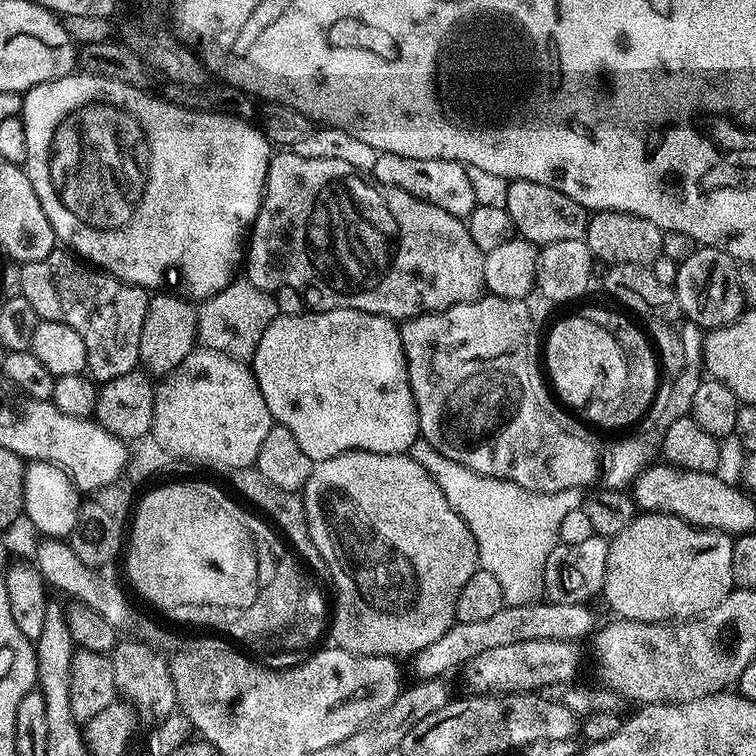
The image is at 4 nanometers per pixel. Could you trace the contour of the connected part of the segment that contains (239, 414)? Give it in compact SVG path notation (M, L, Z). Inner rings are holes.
M203 346L193 348L190 354L186 354L186 358L182 358L182 362L175 370L168 373L156 384L156 397L154 398L154 422L152 423L153 436L164 450L168 451L177 461L180 460L201 460L204 464L213 464L216 468L225 468L231 470L234 468L251 468L255 465L258 458L258 450L262 450L262 442L266 439L266 434L270 434L273 426L273 418L270 414L270 406L266 406L266 398L262 398L262 390L258 390L258 382L256 375L252 373L241 361L230 358L226 354L222 354L218 350L210 350Z

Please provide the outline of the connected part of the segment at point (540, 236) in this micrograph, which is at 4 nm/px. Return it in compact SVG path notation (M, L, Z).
M508 181L504 208L510 214L513 229L523 239L537 246L543 246L550 242L582 240L588 235L589 209L574 202L574 198L566 198L566 194L562 194L562 190L542 186L542 182Z

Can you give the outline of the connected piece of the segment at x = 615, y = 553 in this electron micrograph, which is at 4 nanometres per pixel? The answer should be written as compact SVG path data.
M661 512L637 514L622 534L611 537L606 558L606 578L602 600L613 608L617 617L641 620L647 624L683 622L714 610L734 590L732 583L733 537L716 528L697 528L677 516Z

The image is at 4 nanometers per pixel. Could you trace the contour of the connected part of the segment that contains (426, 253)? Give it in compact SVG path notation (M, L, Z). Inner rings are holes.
M280 150L268 162L268 173L264 179L264 197L260 200L260 209L256 221L252 223L250 235L246 240L246 259L242 264L246 278L254 286L264 292L276 293L282 286L294 286L302 294L305 305L313 312L329 312L339 308L353 308L370 314L386 316L390 320L403 322L409 316L423 316L426 312L445 312L455 304L465 304L478 300L485 295L484 287L484 253L474 246L474 238L470 238L467 223L454 214L446 214L446 210L438 210L438 206L430 206L430 202L422 202L400 188L382 186L369 178L365 173L354 170L346 162L337 162L331 158L302 158L294 150Z

